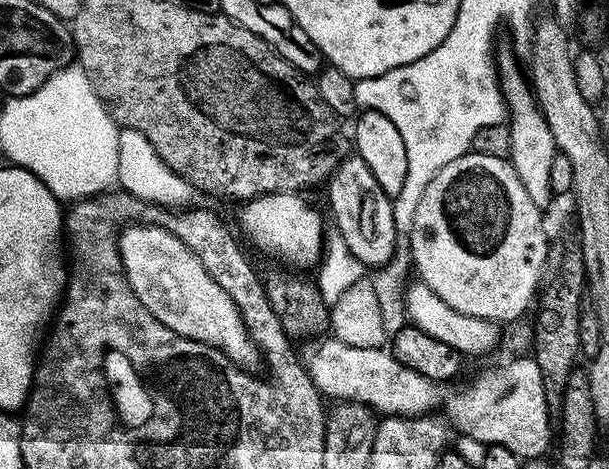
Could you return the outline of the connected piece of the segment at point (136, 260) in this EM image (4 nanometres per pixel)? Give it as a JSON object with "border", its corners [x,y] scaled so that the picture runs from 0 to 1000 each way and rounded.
{"border":[[[228,473],[199,486],[194,537],[217,625],[223,625],[236,661],[250,667],[256,684],[296,719],[353,740],[376,761],[386,783],[417,787],[427,774],[424,736],[401,693],[381,633],[374,633],[374,625],[355,608],[355,599],[309,531],[309,522],[302,522],[302,514],[296,514],[271,484]]]}

